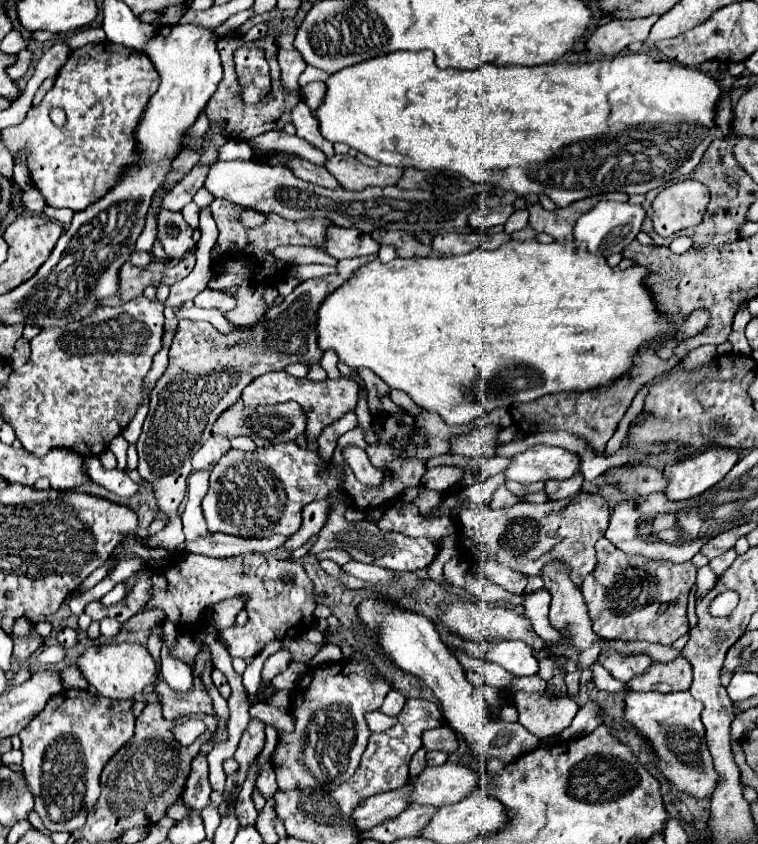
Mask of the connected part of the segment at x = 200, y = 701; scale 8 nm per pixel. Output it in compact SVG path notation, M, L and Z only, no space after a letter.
M200 678L194 680L194 690L188 694L176 694L172 692L164 680L156 684L156 692L160 694L160 704L166 720L176 720L180 716L192 716L196 712L212 714L212 700L208 698Z

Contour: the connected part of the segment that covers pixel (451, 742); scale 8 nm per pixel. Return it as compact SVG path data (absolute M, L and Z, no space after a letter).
M440 726L434 730L426 730L422 734L422 744L426 748L426 752L432 750L442 750L442 752L454 752L458 748L456 736L448 726Z

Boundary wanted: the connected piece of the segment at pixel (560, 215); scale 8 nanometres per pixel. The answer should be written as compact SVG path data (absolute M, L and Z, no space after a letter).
M614 192L614 194L602 194L602 196L592 196L592 198L584 198L578 200L576 204L570 204L566 208L556 208L552 212L544 210L540 204L528 204L528 212L530 212L530 226L536 232L546 232L550 234L556 242L572 242L572 228L576 224L576 220L590 212L598 202L602 200L618 200L618 202L626 202L628 196L622 192Z

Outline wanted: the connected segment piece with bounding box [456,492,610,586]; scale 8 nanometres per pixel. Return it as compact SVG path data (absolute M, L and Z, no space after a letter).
M580 492L576 498L558 504L552 502L532 504L520 500L514 506L500 510L478 504L462 504L462 510L456 514L456 522L460 524L464 536L478 542L478 546L486 554L494 554L494 558L500 564L518 570L526 576L538 574L540 566L544 566L550 560L556 560L556 556L550 554L560 544L562 546L560 560L564 560L570 566L570 578L576 586L580 586L596 566L594 544L604 536L608 520L610 520L608 502L598 494L584 494L584 492Z

